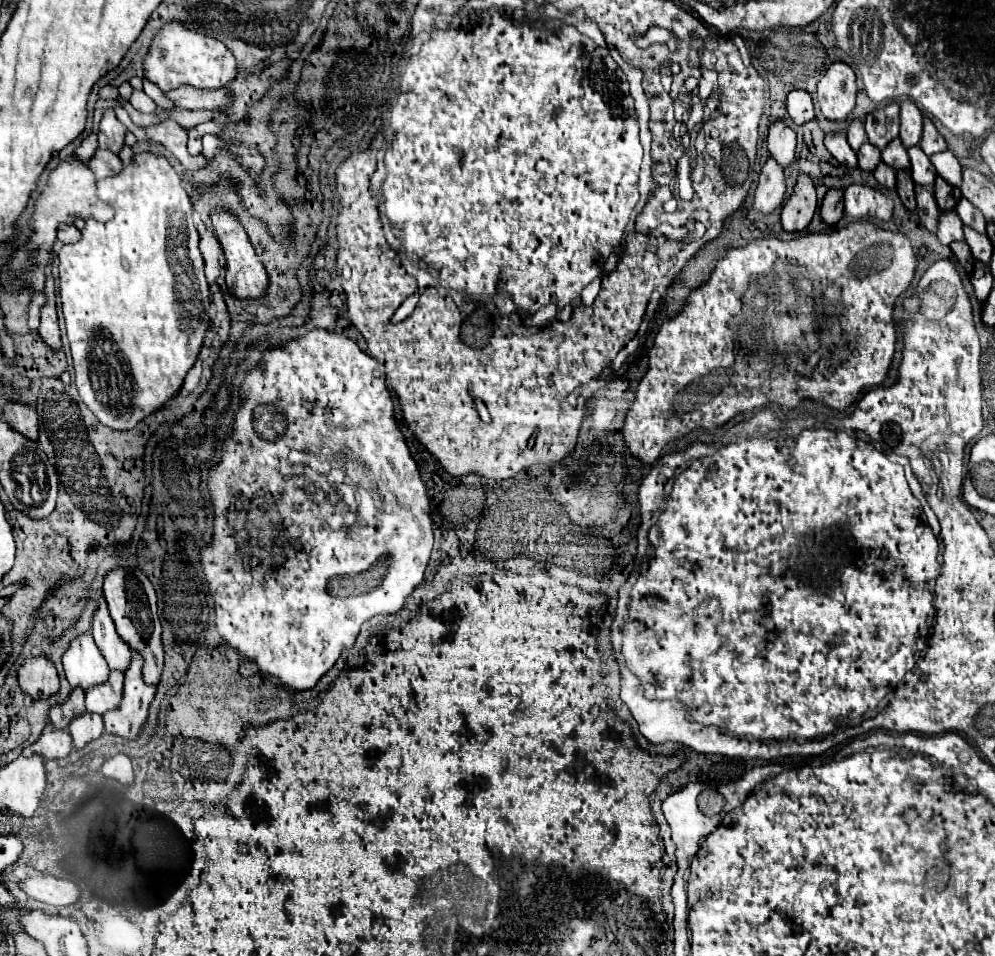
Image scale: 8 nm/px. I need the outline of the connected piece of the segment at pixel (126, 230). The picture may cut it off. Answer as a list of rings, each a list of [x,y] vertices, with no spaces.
[[[151,151],[137,153],[129,165],[123,165],[121,173],[113,177],[99,179],[95,183],[97,187],[97,197],[111,205],[115,209],[115,217],[107,223],[99,223],[93,217],[85,219],[85,227],[81,229],[81,239],[79,243],[63,245],[59,249],[59,295],[61,295],[61,309],[67,325],[67,339],[71,345],[71,355],[73,355],[73,367],[75,367],[75,383],[81,399],[85,405],[95,413],[95,417],[111,427],[111,429],[133,429],[141,419],[151,415],[155,409],[159,409],[163,403],[167,403],[183,385],[183,379],[187,371],[193,367],[193,363],[199,357],[199,349],[203,345],[205,333],[209,329],[209,285],[203,273],[203,257],[199,251],[199,235],[191,219],[191,199],[187,191],[183,189],[183,181],[179,173],[173,169],[173,165],[163,157],[155,155]]]

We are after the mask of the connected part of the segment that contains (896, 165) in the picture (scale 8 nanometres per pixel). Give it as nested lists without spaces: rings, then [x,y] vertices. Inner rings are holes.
[[[893,141],[889,143],[889,149],[883,149],[881,153],[883,157],[883,163],[887,163],[889,167],[893,167],[895,171],[901,171],[901,169],[907,169],[911,163],[909,163],[909,155],[905,151],[905,147],[901,145],[901,141]]]

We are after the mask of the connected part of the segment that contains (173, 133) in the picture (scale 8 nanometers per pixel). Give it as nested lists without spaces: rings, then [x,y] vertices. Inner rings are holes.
[[[115,107],[115,111],[117,111],[119,121],[123,121],[137,139],[159,141],[163,147],[167,147],[167,151],[171,151],[177,157],[177,161],[185,169],[205,167],[207,159],[203,155],[197,155],[197,157],[189,155],[189,151],[187,151],[187,131],[179,123],[175,123],[173,119],[163,121],[163,123],[157,123],[157,125],[149,125],[149,127],[137,127],[137,125],[133,125],[133,121],[125,113],[125,109]],[[119,111],[121,111],[121,115],[119,115]]]

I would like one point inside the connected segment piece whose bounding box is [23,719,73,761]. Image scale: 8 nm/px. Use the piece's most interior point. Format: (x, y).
(54, 743)

